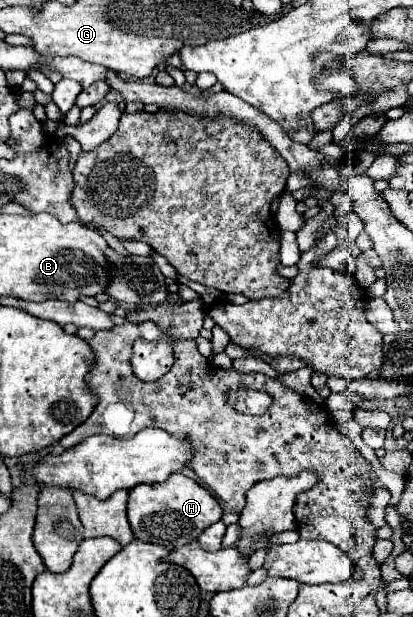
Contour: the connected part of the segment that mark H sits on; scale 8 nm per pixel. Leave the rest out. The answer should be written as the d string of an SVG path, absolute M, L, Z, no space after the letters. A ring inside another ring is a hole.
M178 472L162 484L138 484L130 490L128 520L134 536L142 542L160 544L168 550L196 540L208 526L218 522L222 514L222 506L206 488Z

